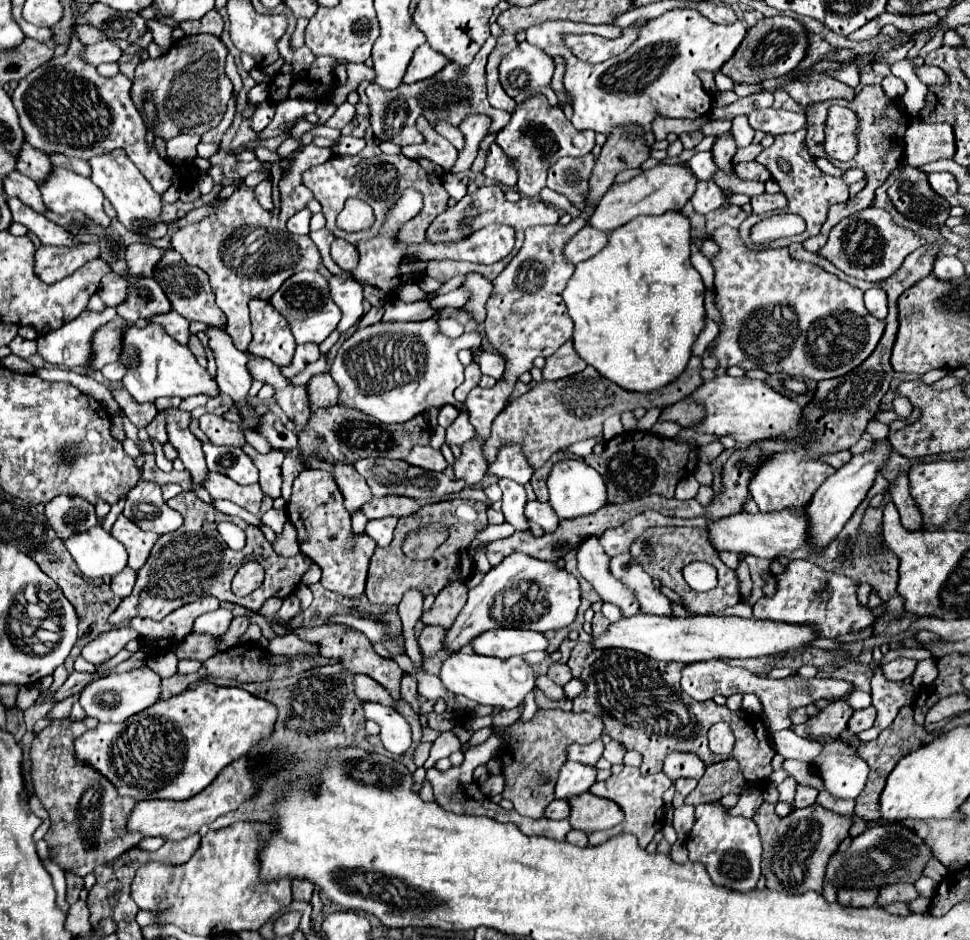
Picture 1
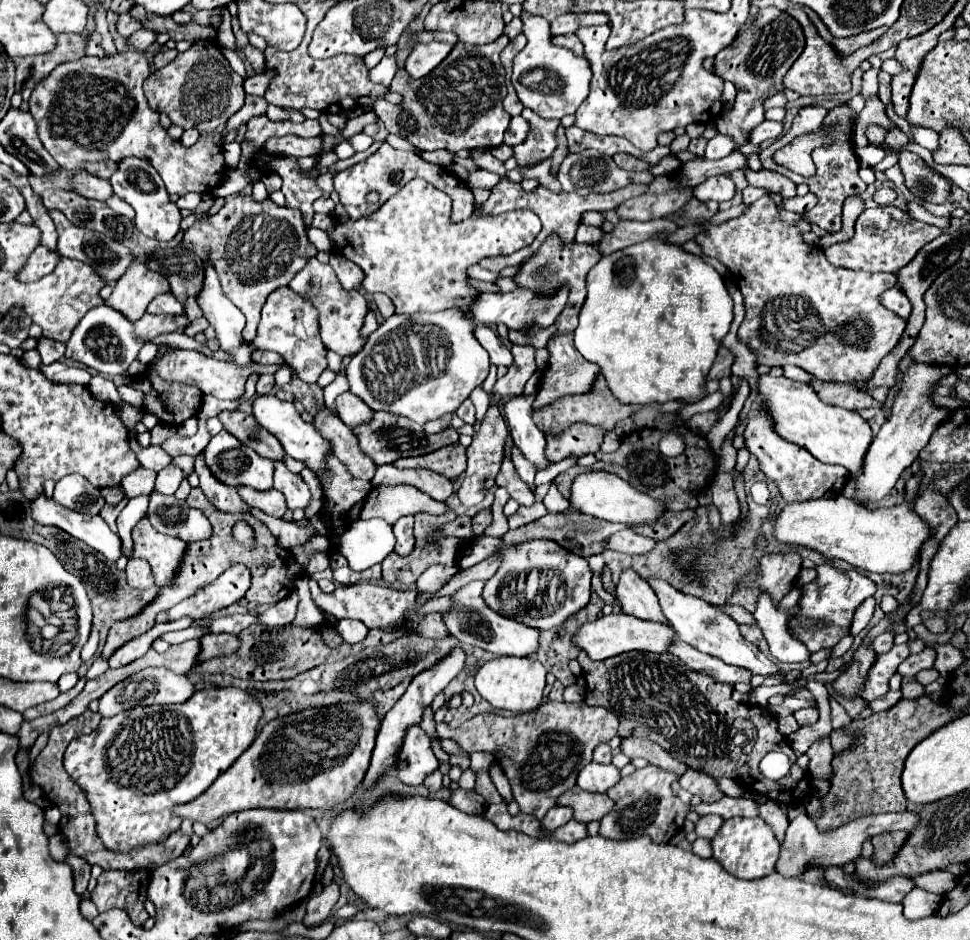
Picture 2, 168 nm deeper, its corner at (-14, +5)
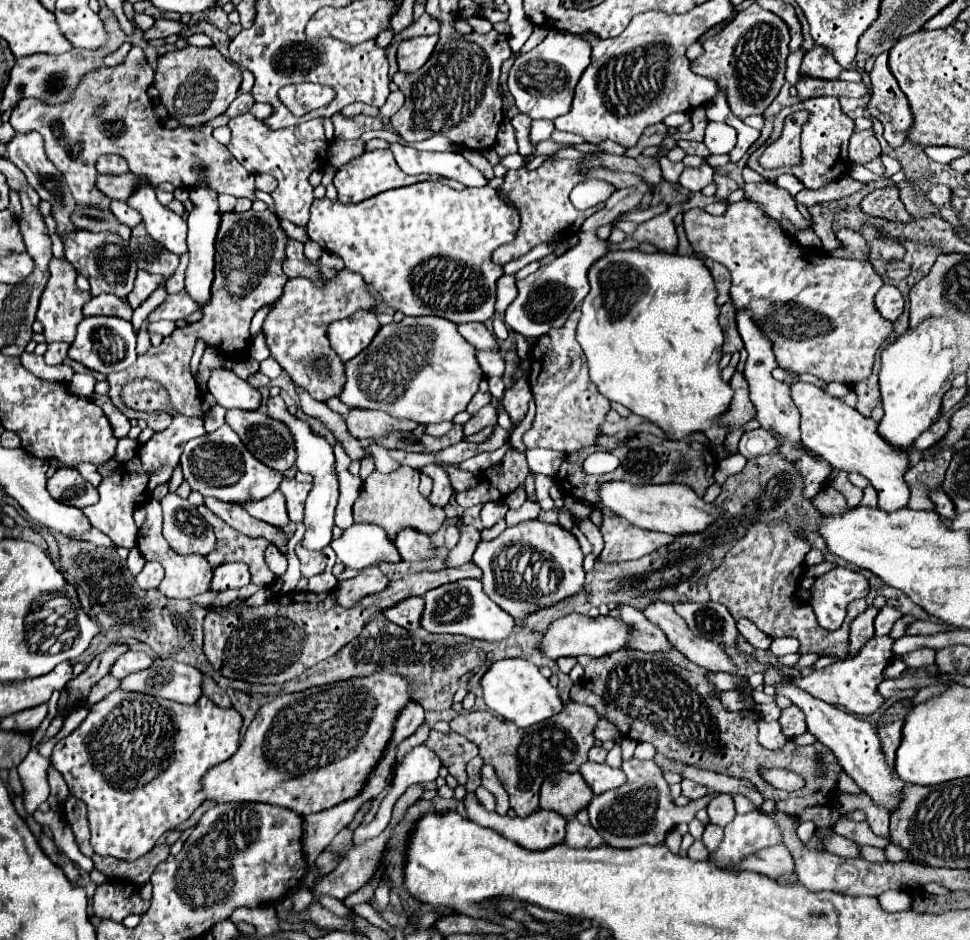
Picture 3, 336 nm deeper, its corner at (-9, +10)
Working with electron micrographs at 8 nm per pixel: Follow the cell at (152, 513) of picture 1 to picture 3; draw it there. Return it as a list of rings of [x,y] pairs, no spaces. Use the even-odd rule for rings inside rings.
[[[168,494],[160,500],[164,510],[164,538],[178,554],[208,556],[216,548],[216,534],[212,526],[196,512],[196,508]]]

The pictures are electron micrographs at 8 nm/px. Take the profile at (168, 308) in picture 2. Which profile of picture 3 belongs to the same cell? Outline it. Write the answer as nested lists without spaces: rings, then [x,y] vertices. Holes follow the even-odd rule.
[[[138,270],[138,276],[136,276],[136,282],[134,282],[134,290],[128,294],[128,302],[132,308],[138,308],[158,286],[160,282],[166,282],[164,276],[156,276],[156,274],[150,274],[146,270]]]

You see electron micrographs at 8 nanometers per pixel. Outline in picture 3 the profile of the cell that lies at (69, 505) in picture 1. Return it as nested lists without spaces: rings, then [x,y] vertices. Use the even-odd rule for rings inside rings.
[[[58,468],[52,478],[48,478],[46,490],[56,502],[66,506],[84,508],[98,502],[98,490],[88,480],[84,480],[74,468]]]

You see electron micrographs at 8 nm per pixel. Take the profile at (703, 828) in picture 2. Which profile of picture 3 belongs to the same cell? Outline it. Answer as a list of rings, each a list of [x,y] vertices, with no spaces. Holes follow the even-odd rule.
[[[708,824],[706,830],[704,830],[704,836],[702,836],[702,842],[706,844],[706,848],[708,848],[710,852],[714,852],[714,850],[720,846],[722,838],[724,838],[724,830],[722,830],[720,826]]]

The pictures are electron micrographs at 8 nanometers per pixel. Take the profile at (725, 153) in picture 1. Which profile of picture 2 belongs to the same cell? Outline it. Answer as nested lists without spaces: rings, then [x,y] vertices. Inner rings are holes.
[[[767,7],[761,9],[749,29],[745,29],[739,39],[715,57],[715,73],[731,81],[737,87],[737,99],[733,107],[715,119],[715,125],[721,133],[729,135],[737,147],[743,147],[749,141],[751,131],[763,121],[761,101],[769,95],[775,95],[783,89],[783,77],[797,61],[805,49],[805,35],[801,25],[785,11]]]

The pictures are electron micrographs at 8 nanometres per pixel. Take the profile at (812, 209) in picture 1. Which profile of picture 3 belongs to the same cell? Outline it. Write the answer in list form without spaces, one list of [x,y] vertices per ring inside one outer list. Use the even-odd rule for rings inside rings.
[[[820,96],[820,98],[810,98],[806,102],[798,102],[794,106],[786,106],[782,108],[776,118],[774,118],[774,130],[772,136],[764,142],[764,146],[760,146],[754,154],[750,154],[748,158],[748,166],[758,172],[761,176],[769,181],[776,181],[780,174],[792,174],[798,180],[810,180],[810,188],[822,188],[832,180],[838,180],[840,176],[844,176],[844,172],[850,166],[850,158],[848,158],[848,140],[852,136],[854,130],[854,122],[842,112],[838,98],[830,98],[830,96]],[[796,110],[806,110],[810,114],[810,118],[804,122],[802,126],[802,162],[796,166],[782,166],[776,170],[766,170],[758,164],[758,156],[764,152],[764,146],[778,140],[782,126],[784,126],[784,118]]]

